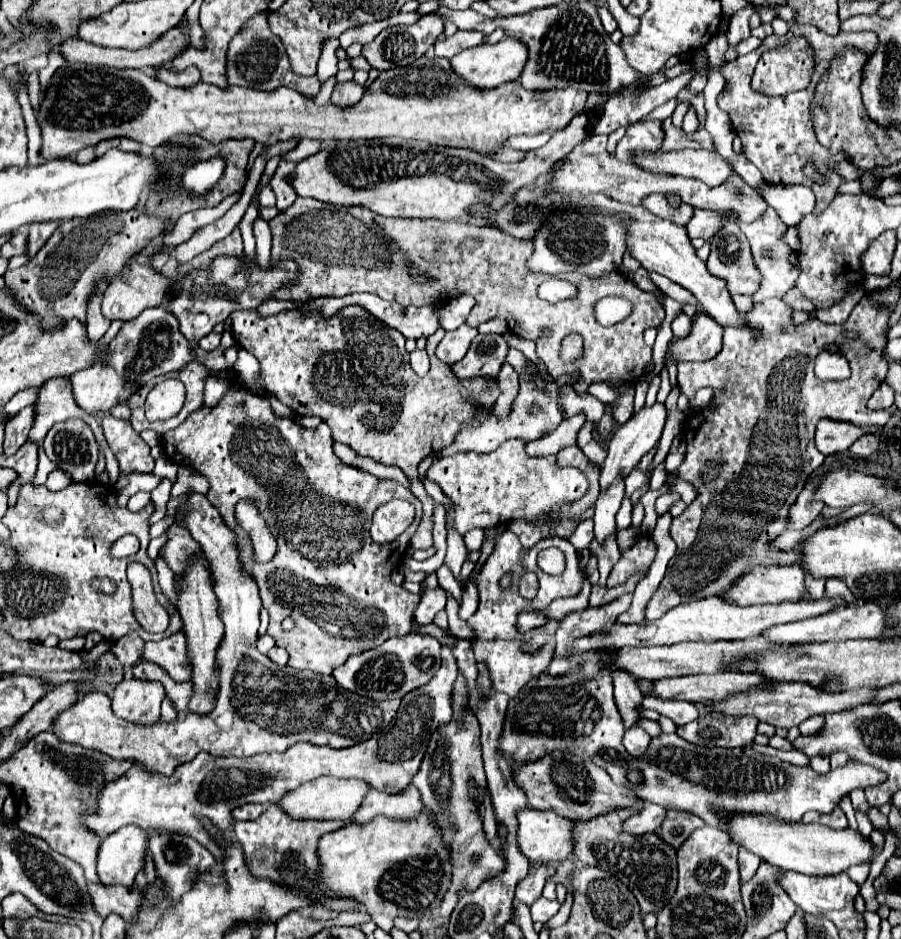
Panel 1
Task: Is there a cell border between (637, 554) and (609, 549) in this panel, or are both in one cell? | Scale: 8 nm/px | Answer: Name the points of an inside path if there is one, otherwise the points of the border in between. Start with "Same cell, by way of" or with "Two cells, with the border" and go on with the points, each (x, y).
Two cells, with the border (606, 586), (610, 571), (612, 571), (614, 565), (616, 565), (616, 563), (618, 562), (618, 559), (620, 559), (621, 553)

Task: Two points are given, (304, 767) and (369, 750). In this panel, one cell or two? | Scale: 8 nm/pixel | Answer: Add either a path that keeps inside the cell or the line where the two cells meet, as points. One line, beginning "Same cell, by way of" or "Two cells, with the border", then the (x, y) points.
Same cell, by way of (362, 758)

